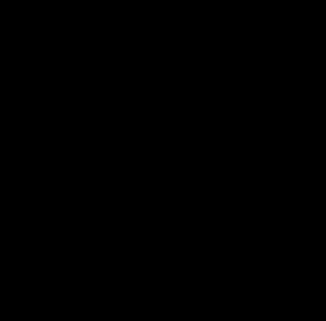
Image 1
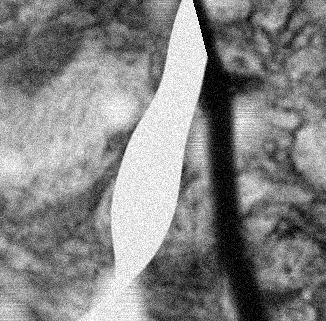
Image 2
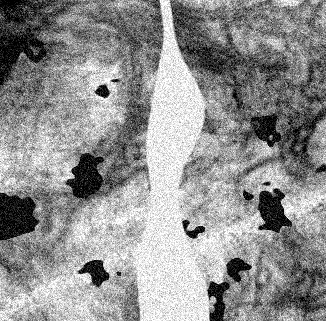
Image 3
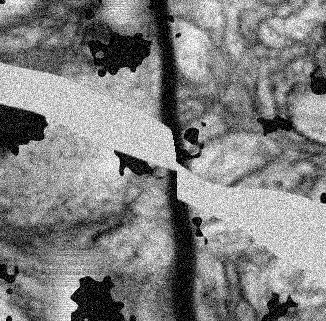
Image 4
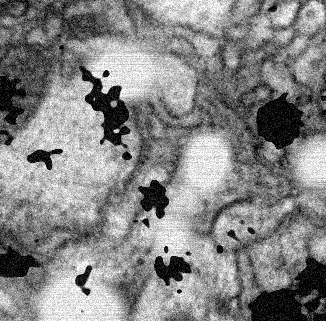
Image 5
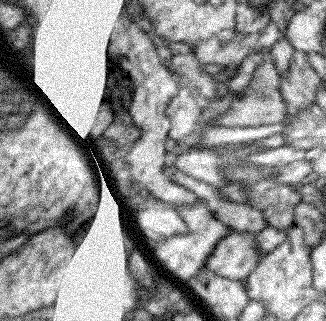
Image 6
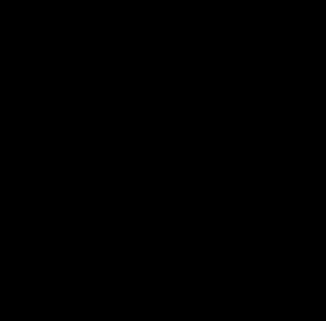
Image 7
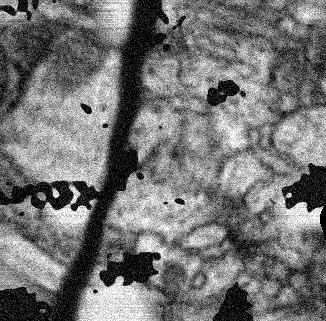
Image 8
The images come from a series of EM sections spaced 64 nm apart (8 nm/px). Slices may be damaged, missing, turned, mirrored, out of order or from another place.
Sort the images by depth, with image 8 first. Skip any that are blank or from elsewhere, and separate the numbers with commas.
8, 3, 2, 4, 5, 6

